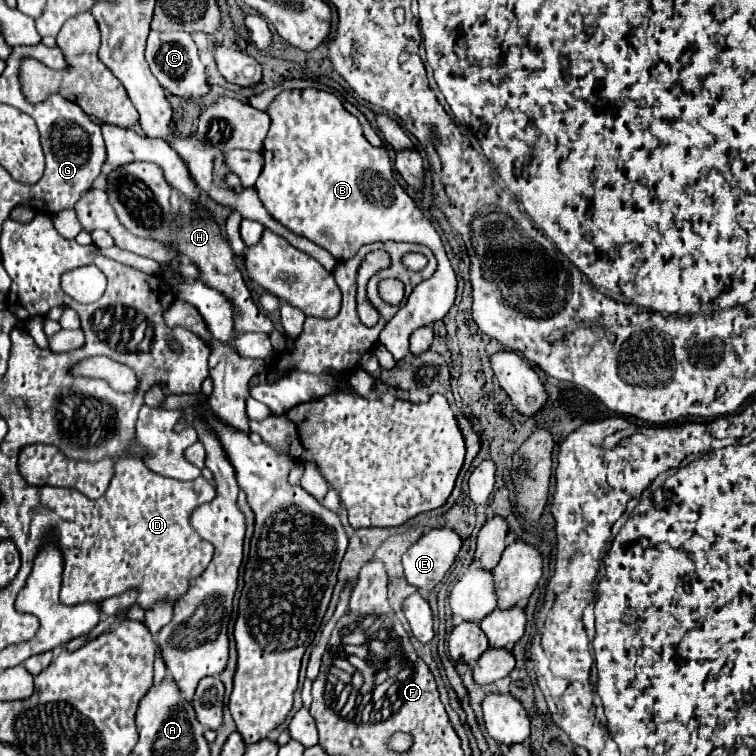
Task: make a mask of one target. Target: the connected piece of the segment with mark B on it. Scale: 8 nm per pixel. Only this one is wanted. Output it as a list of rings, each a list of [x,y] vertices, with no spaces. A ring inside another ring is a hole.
[[[316,88],[284,90],[268,104],[266,114],[270,116],[270,130],[262,150],[266,164],[254,188],[258,188],[256,192],[264,208],[280,224],[326,248],[336,260],[350,260],[350,256],[354,256],[354,252],[358,252],[360,246],[378,240],[418,242],[434,252],[438,260],[434,278],[418,284],[418,294],[414,294],[414,298],[408,298],[406,306],[398,310],[398,314],[392,318],[390,324],[386,324],[386,328],[380,334],[380,344],[384,344],[396,360],[404,358],[408,352],[408,336],[412,334],[412,330],[442,320],[456,298],[456,274],[446,256],[440,234],[394,178],[386,148],[374,148],[368,144],[368,140],[362,134],[360,122],[342,106],[342,102],[334,94]]]

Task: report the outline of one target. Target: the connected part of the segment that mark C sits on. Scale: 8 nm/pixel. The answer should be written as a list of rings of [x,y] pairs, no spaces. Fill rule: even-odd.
[[[152,30],[146,44],[146,60],[152,74],[170,94],[176,96],[202,96],[208,92],[208,80],[204,74],[204,64],[198,58],[196,44],[188,32],[156,32]]]

